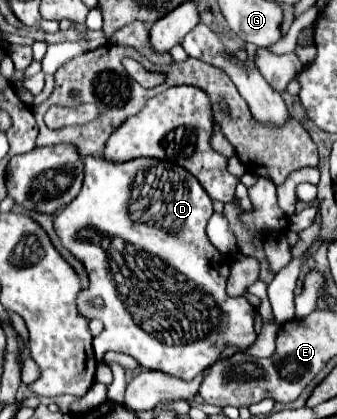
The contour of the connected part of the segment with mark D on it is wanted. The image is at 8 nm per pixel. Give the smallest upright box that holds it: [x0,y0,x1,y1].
[54,157,256,380]

